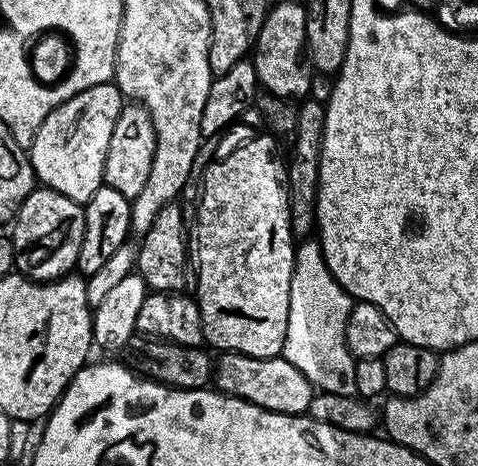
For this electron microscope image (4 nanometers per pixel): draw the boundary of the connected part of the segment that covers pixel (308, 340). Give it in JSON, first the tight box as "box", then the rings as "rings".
{"box":[282,241,358,395],"rings":[[[314,241],[303,242],[294,256],[288,333],[282,355],[292,361],[292,365],[296,365],[318,391],[358,395],[355,358],[346,344],[346,322],[351,306],[350,294],[335,281],[323,261],[321,246]]]}

